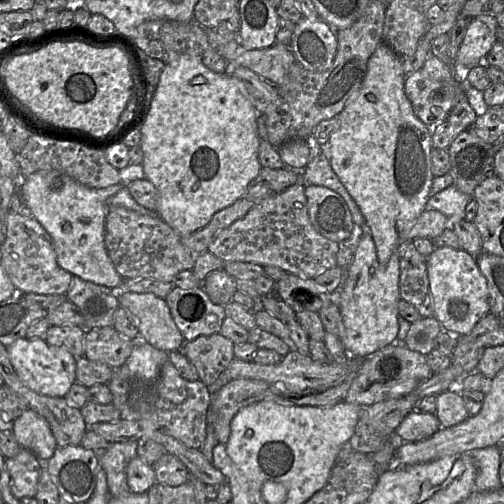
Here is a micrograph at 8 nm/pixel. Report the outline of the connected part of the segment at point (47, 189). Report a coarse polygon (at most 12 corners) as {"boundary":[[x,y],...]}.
{"boundary":[[58,171],[18,192],[62,269],[120,291],[104,237],[108,199]]}

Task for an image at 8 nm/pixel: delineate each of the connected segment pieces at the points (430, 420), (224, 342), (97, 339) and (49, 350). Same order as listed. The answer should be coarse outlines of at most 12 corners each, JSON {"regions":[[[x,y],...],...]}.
{"regions":[[[410,412],[396,428],[403,443],[441,429],[436,414]],[[219,333],[180,350],[207,387],[235,359],[234,343]],[[113,325],[85,333],[84,357],[117,369],[134,342]],[[45,339],[7,346],[22,383],[38,394],[66,397],[76,358]]]}

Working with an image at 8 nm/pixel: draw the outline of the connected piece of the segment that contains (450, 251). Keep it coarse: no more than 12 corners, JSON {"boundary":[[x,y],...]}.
{"boundary":[[462,248],[426,264],[433,316],[456,337],[490,312],[487,280]]}

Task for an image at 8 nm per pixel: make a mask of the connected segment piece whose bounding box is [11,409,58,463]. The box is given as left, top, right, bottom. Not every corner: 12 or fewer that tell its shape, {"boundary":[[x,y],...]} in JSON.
{"boundary":[[30,409],[13,421],[22,448],[43,463],[58,447],[47,420]]}

